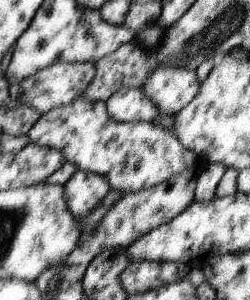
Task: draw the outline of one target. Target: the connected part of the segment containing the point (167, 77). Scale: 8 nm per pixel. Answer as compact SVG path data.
M167 61L153 71L143 88L155 105L160 106L161 112L176 114L193 101L199 86L195 71Z

